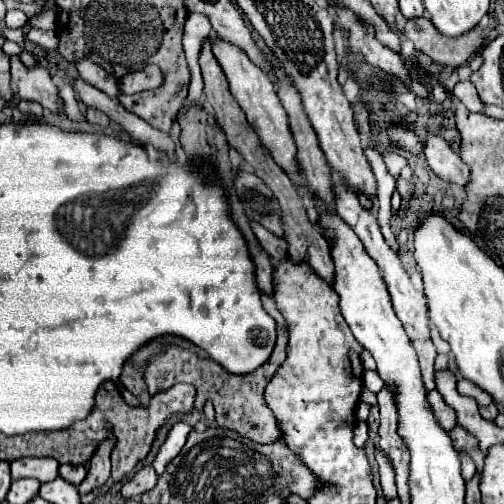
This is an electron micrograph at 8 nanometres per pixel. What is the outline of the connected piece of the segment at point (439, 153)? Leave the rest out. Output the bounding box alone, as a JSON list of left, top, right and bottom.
[426,137,470,187]

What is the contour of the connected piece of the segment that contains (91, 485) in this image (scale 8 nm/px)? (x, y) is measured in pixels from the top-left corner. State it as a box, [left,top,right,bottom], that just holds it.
[78,439,114,495]

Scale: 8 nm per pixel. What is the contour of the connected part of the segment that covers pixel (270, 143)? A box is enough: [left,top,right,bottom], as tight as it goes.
[210,35,302,187]

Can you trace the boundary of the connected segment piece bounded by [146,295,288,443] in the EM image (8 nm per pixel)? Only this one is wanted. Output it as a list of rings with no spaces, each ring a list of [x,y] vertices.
[[[262,295],[262,303],[264,309],[276,319],[278,323],[278,341],[276,341],[276,349],[270,355],[270,359],[260,365],[256,371],[246,373],[246,375],[234,375],[228,373],[222,365],[218,365],[216,361],[210,359],[200,359],[190,351],[184,351],[180,347],[170,347],[168,351],[164,351],[162,355],[156,355],[150,365],[146,367],[146,383],[148,383],[148,393],[150,397],[156,393],[162,393],[166,389],[170,389],[176,383],[190,383],[196,387],[198,391],[198,409],[204,409],[206,401],[212,401],[214,409],[216,409],[216,423],[224,429],[232,429],[238,431],[240,435],[256,441],[256,443],[274,443],[280,437],[280,429],[276,425],[274,415],[270,413],[270,409],[266,407],[262,393],[264,387],[268,385],[268,381],[274,377],[274,373],[278,371],[278,367],[284,363],[286,359],[286,345],[288,345],[288,331],[286,331],[286,321],[280,315],[280,311],[276,309],[274,299],[270,299],[268,295]]]

